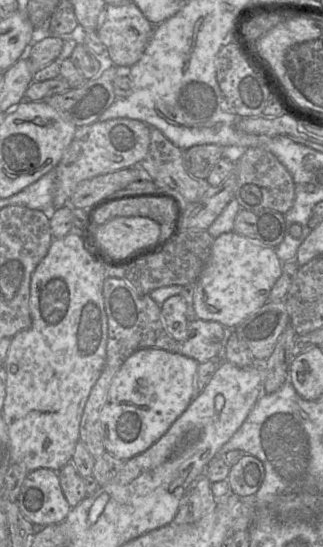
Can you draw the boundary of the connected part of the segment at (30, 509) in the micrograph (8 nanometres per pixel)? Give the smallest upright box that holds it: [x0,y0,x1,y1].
[17,468,72,526]

